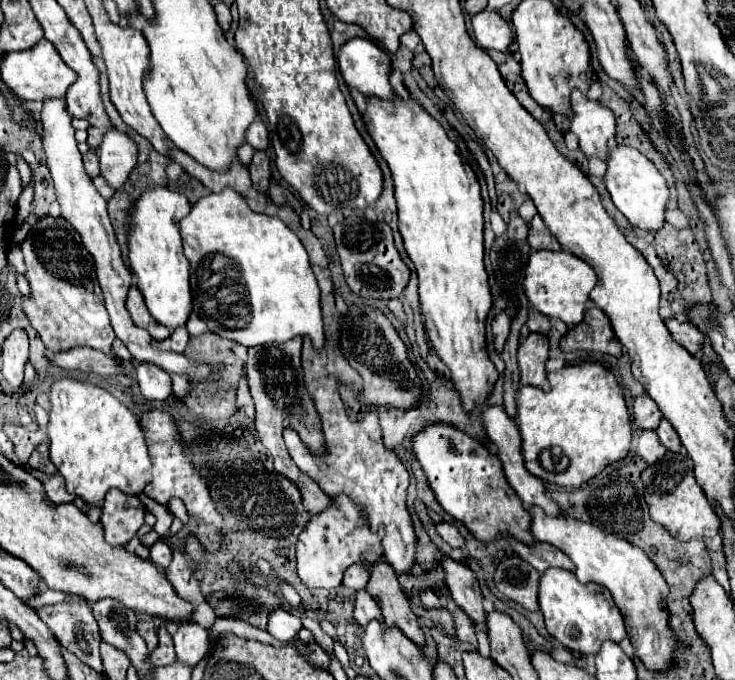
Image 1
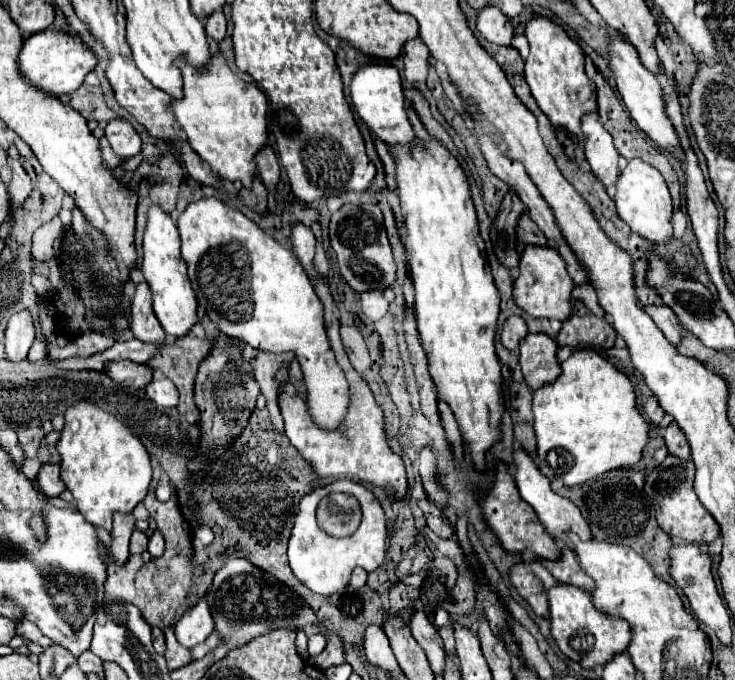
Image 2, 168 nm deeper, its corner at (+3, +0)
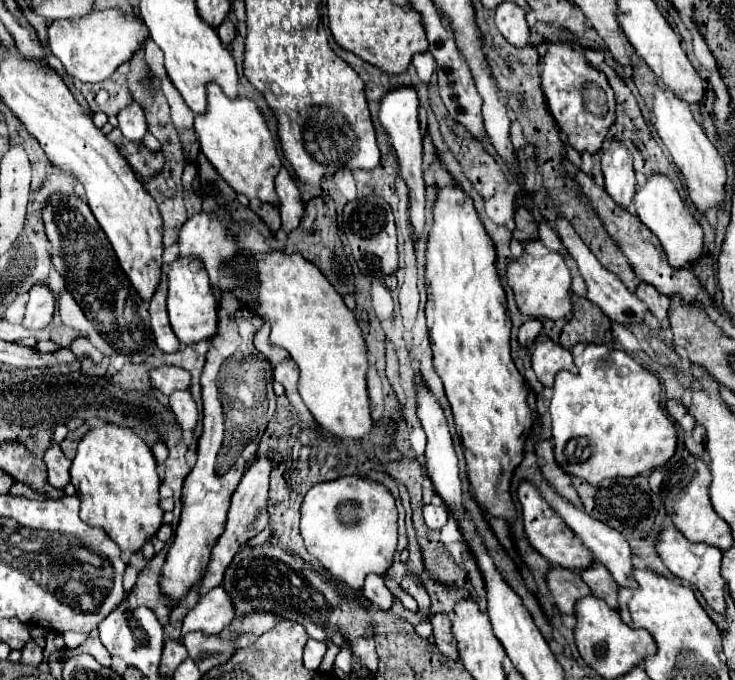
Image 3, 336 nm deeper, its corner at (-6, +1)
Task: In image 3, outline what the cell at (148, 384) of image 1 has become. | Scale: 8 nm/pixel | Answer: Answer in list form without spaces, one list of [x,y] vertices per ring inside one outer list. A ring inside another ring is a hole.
[[[175,391],[173,395],[169,395],[169,405],[171,411],[175,413],[175,419],[181,427],[181,431],[193,431],[197,425],[197,405],[191,397],[189,391]]]

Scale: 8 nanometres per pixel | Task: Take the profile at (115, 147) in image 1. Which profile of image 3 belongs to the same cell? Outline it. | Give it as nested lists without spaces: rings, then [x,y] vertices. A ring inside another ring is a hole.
[[[131,103],[127,107],[123,107],[117,115],[119,119],[119,129],[121,133],[131,139],[131,141],[141,141],[143,135],[147,133],[147,125],[145,125],[145,113],[139,107],[139,103]]]

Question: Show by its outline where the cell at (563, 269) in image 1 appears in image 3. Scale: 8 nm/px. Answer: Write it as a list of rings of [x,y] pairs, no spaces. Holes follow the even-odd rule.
[[[539,239],[525,243],[525,249],[519,259],[513,259],[507,265],[507,283],[515,293],[517,307],[523,315],[531,317],[549,317],[549,319],[563,319],[571,311],[569,287],[571,287],[571,271],[565,263],[565,257],[557,251],[547,249]]]

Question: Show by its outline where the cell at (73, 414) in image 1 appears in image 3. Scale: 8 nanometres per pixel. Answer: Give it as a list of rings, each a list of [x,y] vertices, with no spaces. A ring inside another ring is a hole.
[[[113,423],[91,429],[79,441],[77,457],[71,465],[71,483],[77,487],[77,495],[81,499],[81,519],[87,525],[103,529],[105,535],[121,547],[121,551],[137,553],[153,535],[157,535],[163,523],[163,509],[159,505],[161,479],[155,471],[155,459],[151,449],[131,429],[121,429]]]

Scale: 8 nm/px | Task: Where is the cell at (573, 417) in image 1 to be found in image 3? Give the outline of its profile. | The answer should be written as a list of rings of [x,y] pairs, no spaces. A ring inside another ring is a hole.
[[[587,345],[581,357],[577,357],[579,373],[557,373],[551,399],[551,419],[553,419],[553,447],[561,469],[569,475],[581,477],[595,485],[607,477],[635,477],[655,467],[665,465],[677,451],[677,429],[667,411],[661,405],[661,383],[659,379],[641,367],[625,351],[609,349],[607,345]],[[573,439],[585,439],[589,445],[589,455],[579,457],[567,453],[567,445]]]

